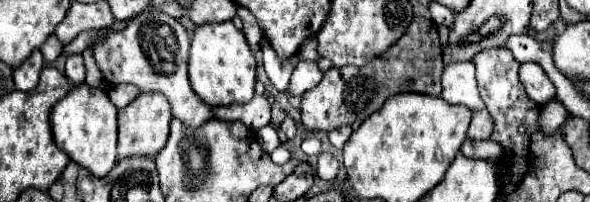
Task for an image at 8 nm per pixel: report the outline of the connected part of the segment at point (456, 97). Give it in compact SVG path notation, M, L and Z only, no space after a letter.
M453 63L443 69L443 93L447 103L463 103L473 111L485 109L485 101L479 95L473 63Z

